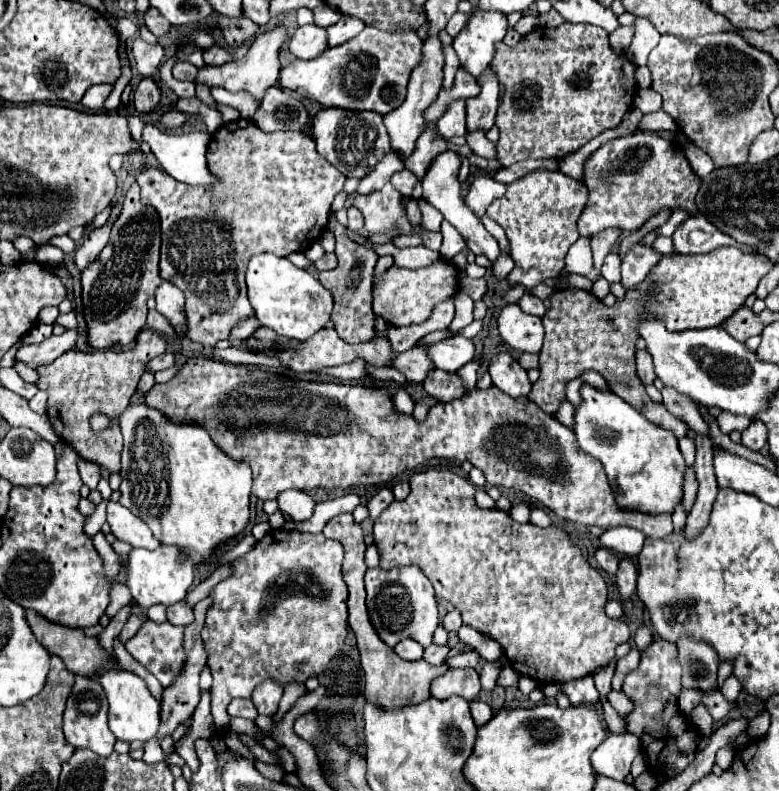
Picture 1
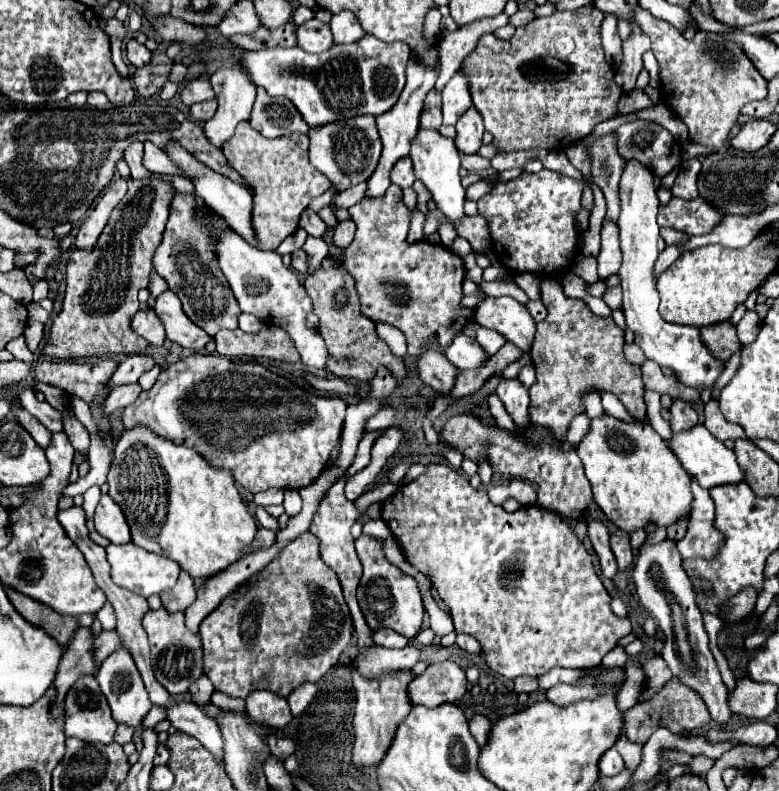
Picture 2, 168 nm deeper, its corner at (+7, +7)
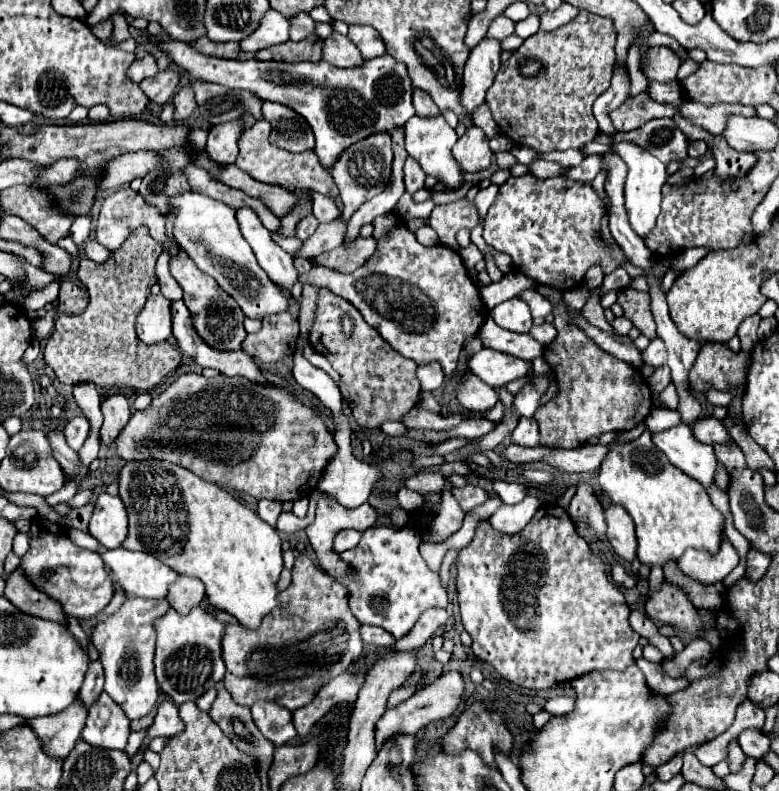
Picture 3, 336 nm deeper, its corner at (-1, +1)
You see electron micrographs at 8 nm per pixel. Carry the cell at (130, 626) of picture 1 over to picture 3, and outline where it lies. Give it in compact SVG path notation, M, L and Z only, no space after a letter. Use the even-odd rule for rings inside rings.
M91 661L89 669L85 673L83 687L79 691L85 707L89 707L99 697L101 691L103 691L103 665L101 665L101 661Z

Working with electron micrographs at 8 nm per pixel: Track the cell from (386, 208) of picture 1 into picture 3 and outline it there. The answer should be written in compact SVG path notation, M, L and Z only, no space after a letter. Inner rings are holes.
M393 211L373 219L373 239L377 241L375 255L371 259L367 259L353 273L341 273L331 267L313 267L309 273L301 275L299 281L303 285L315 283L319 287L327 287L333 293L345 297L361 311L365 321L371 327L375 327L381 333L381 337L393 349L397 349L403 357L413 359L417 365L437 361L443 365L445 379L451 379L451 375L455 373L459 355L463 351L463 343L481 329L481 325L485 323L485 317L487 317L487 313L483 313L485 307L481 305L479 289L469 279L463 259L459 257L457 251L444 245L439 244L435 247L421 245L415 239L415 235L407 229L403 219Z

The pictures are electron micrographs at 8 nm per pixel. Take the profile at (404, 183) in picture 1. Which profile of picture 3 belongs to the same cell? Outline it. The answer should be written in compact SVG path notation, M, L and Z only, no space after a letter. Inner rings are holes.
M407 157L405 161L405 191L409 195L413 195L415 191L423 189L425 183L425 173L421 173L421 167L417 165L417 161L413 161L413 157Z

